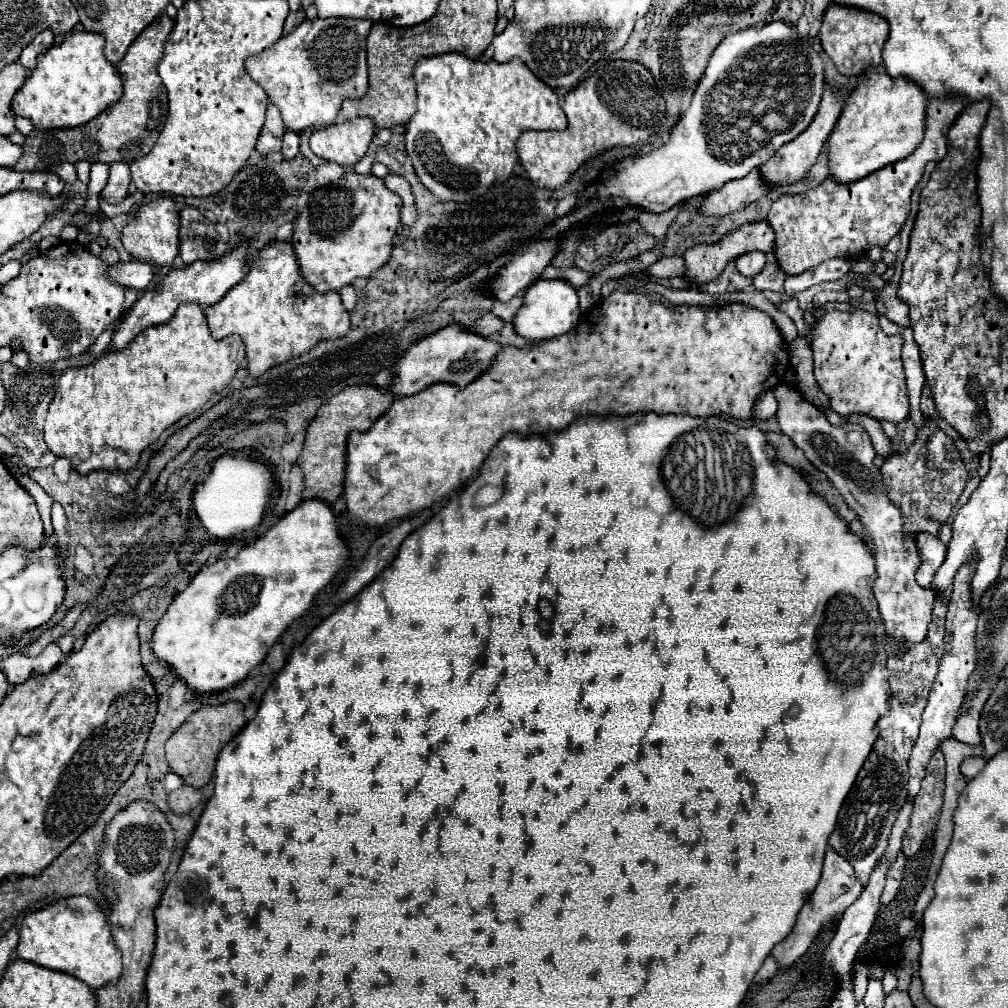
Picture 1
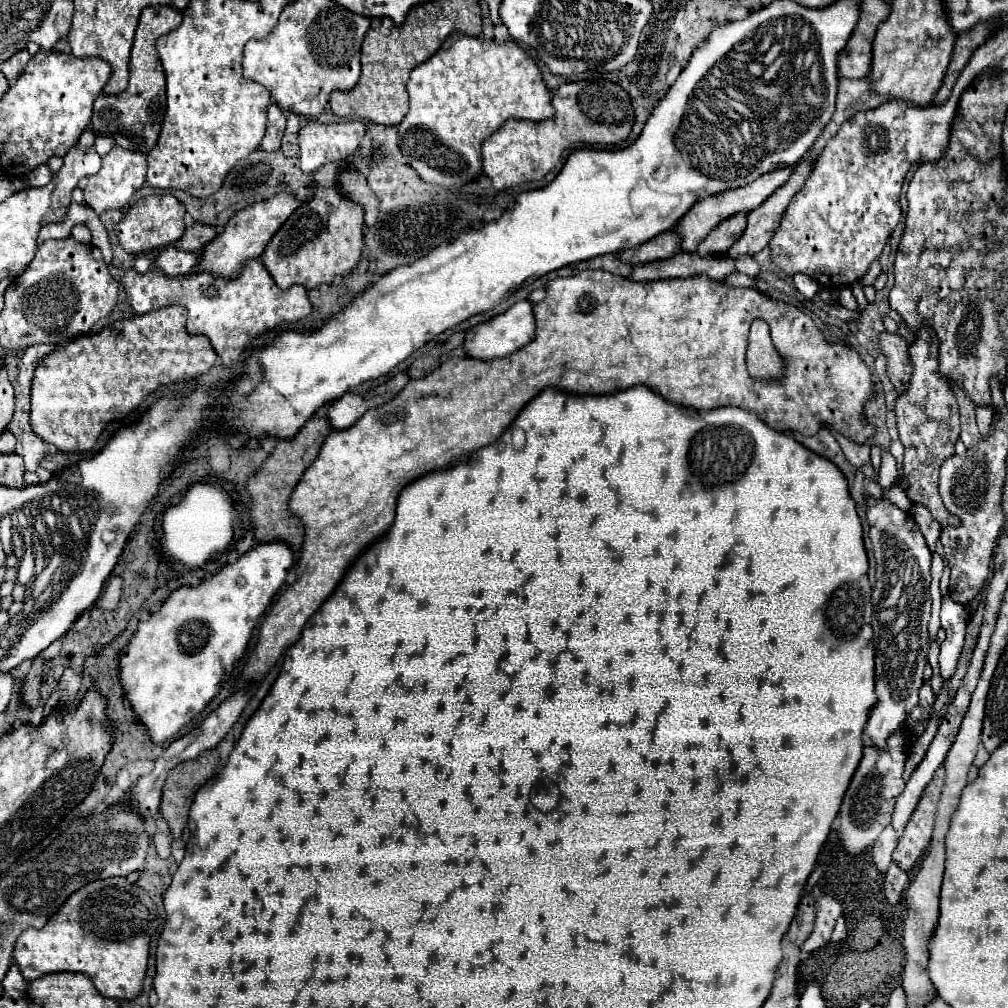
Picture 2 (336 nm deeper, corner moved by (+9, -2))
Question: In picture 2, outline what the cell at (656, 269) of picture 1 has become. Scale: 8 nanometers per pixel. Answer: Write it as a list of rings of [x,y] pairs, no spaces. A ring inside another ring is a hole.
[[[802,158],[802,162],[798,162],[798,166],[794,168],[794,174],[790,176],[790,180],[782,188],[778,188],[770,198],[766,198],[762,206],[748,212],[746,232],[736,240],[736,244],[728,252],[730,258],[738,258],[742,254],[758,254],[760,250],[768,246],[772,234],[780,226],[786,206],[790,204],[792,196],[798,194],[798,190],[804,186],[806,178],[812,172],[814,162],[816,162],[814,158]]]

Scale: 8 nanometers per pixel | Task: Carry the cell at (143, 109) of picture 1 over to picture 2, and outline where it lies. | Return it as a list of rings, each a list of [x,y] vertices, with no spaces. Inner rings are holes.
[[[148,6],[142,10],[130,56],[128,88],[114,96],[102,94],[94,102],[92,128],[96,134],[110,136],[120,148],[136,150],[142,154],[150,152],[156,146],[160,124],[164,120],[164,110],[166,110],[166,76],[156,52],[156,38],[178,28],[180,22],[182,22],[182,12],[172,6]]]

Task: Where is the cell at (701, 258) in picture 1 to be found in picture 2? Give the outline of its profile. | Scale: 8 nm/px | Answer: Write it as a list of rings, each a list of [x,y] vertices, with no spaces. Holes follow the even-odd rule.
[[[738,212],[726,218],[714,230],[710,230],[710,234],[700,242],[698,254],[708,256],[708,254],[730,250],[730,246],[734,246],[734,242],[742,236],[744,228],[746,228],[746,212]]]

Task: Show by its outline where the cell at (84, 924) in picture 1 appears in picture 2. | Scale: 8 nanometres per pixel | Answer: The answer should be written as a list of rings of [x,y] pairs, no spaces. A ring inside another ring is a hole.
[[[126,878],[96,880],[74,892],[44,928],[24,930],[14,946],[14,962],[28,982],[54,972],[82,972],[106,998],[134,1000],[142,992],[150,940],[158,928],[158,908],[148,892],[142,900],[138,884],[130,884]]]

